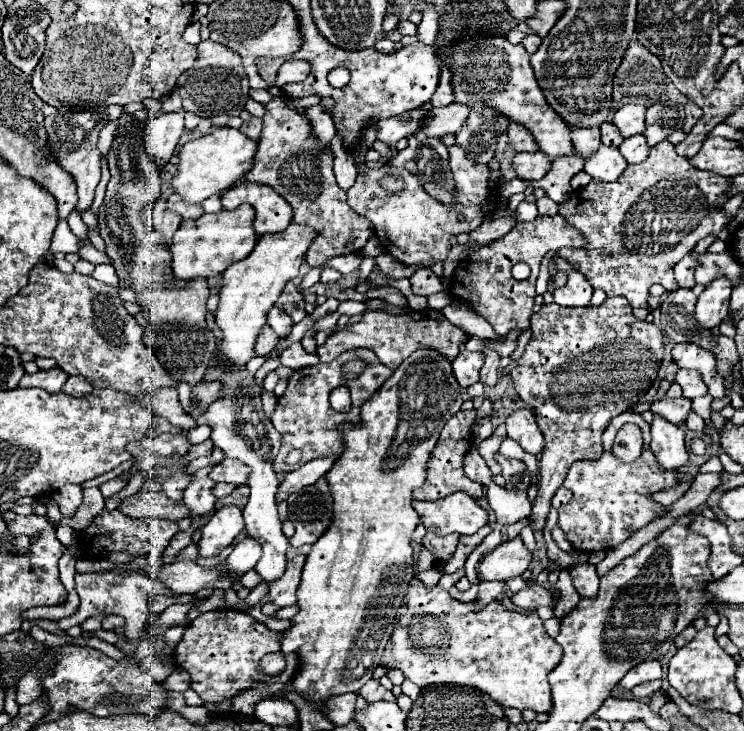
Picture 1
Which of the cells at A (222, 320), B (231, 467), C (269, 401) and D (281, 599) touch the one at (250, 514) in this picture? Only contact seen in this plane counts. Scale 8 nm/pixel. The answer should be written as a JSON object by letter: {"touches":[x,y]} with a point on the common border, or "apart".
{"A":{"touches":[228,362]},"B":{"touches":[243,463]},"C":{"touches":[261,406]},"D":{"touches":[281,576]}}

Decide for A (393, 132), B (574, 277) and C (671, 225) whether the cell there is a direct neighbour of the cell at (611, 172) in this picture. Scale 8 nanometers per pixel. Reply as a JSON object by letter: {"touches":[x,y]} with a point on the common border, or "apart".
{"A":"apart","B":"apart","C":{"touches":[610,181]}}

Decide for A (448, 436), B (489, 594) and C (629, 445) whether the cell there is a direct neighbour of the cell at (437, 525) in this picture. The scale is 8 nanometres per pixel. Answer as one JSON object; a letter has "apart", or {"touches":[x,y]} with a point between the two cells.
{"A":{"touches":[447,495]},"B":"apart","C":"apart"}

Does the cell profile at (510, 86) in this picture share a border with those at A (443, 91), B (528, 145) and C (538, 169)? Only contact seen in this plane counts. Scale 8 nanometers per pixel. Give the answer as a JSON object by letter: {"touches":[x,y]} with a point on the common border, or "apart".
{"A":{"touches":[452,88]},"B":{"touches":[529,131]},"C":{"touches":[545,153]}}

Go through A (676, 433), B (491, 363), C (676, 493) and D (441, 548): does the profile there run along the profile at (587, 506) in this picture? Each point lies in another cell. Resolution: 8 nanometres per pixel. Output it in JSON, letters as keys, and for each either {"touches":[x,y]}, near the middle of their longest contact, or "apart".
{"A":{"touches":[655,456]},"B":"apart","C":{"touches":[658,491]},"D":"apart"}

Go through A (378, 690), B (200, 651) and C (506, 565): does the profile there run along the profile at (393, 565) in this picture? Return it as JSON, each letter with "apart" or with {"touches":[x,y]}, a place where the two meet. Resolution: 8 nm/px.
{"A":{"touches":[364,683]},"B":{"touches":[299,666]},"C":"apart"}

